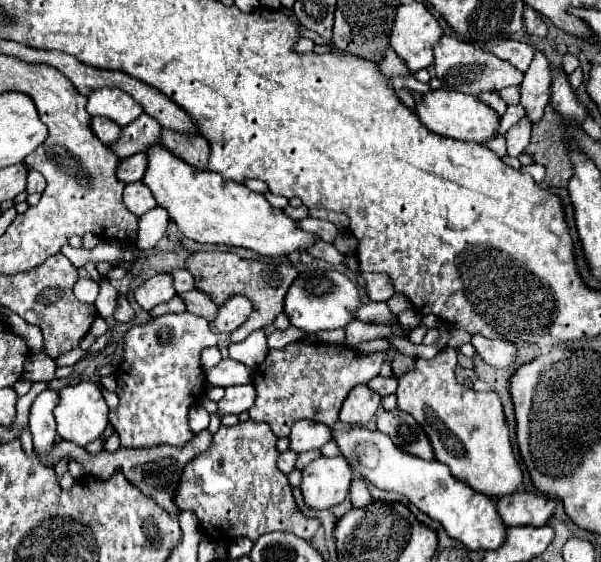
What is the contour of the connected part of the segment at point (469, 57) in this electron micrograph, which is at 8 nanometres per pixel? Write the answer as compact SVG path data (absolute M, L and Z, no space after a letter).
M443 36L435 48L433 48L433 66L437 78L443 82L445 90L457 90L463 94L479 94L487 90L503 90L507 86L521 86L523 72L519 72L515 66L511 66L505 60L499 60L493 54L487 54L483 50L473 48L469 42L457 40L453 36Z

